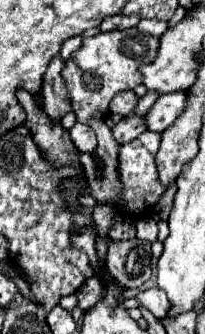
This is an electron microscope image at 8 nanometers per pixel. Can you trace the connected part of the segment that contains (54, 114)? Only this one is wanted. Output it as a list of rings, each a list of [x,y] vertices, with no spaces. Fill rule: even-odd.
[[[55,57],[49,63],[49,69],[45,71],[45,77],[43,77],[43,89],[41,89],[43,111],[53,121],[61,121],[61,117],[71,111],[69,91],[65,89],[65,81],[61,77],[63,67],[65,67],[65,61],[61,57]]]

